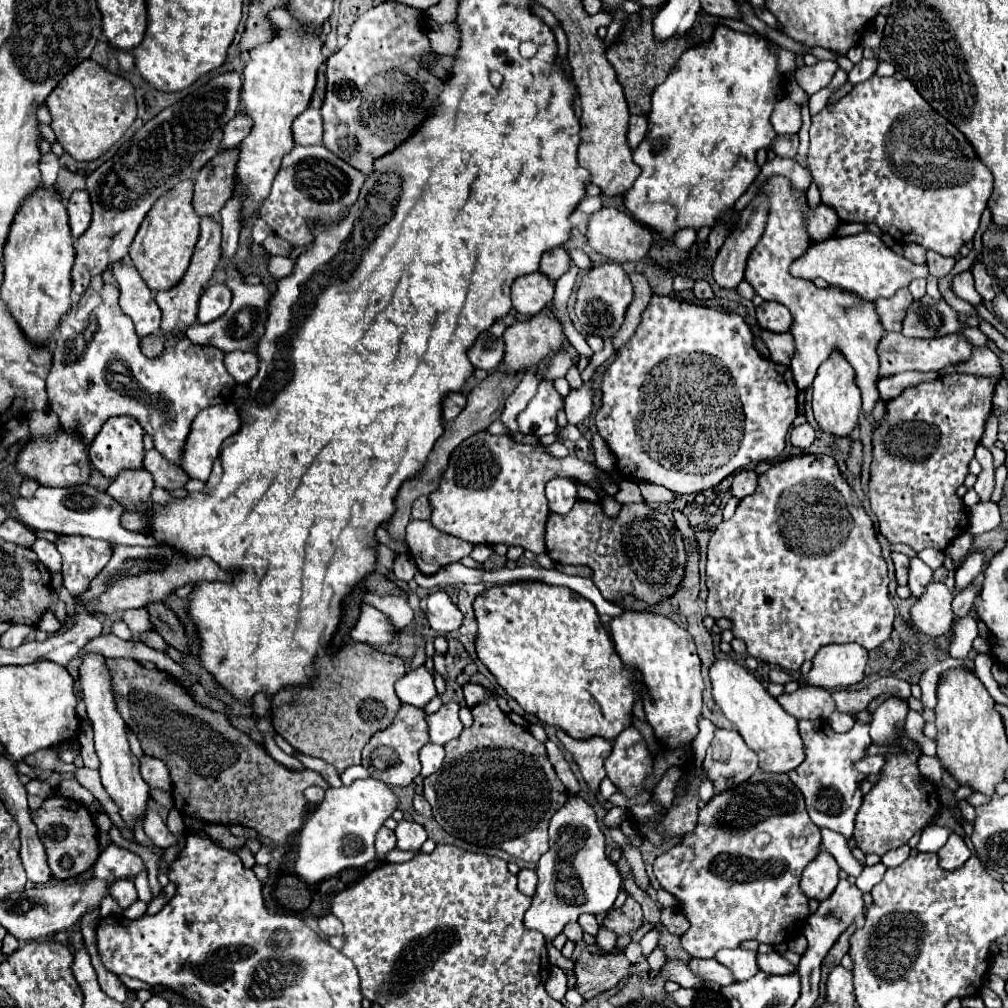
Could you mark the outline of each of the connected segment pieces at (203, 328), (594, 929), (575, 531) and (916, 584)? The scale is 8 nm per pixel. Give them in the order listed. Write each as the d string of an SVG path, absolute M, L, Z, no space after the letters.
M229 264L227 268L227 286L233 292L233 302L229 306L229 310L225 312L225 316L217 318L215 322L209 324L193 324L187 328L185 336L193 342L193 344L203 344L203 346L215 346L221 352L235 352L235 350L243 350L243 352L253 352L257 350L257 342L261 340L263 332L265 332L265 320L267 320L267 302L269 302L269 290L265 286L251 286L243 282L243 274L237 270L235 264Z
M581 914L581 916L579 916L579 924L581 924L581 928L583 928L587 934L597 936L597 932L599 932L599 918L597 918L597 916L593 916L593 914Z
M577 500L577 504L567 512L565 516L549 514L547 520L547 534L545 534L547 554L557 564L575 564L575 566L589 566L593 570L593 582L601 590L603 598L609 602L621 602L623 596L631 594L647 604L661 604L667 598L671 598L683 576L685 576L685 544L683 536L673 524L669 516L659 512L657 508L651 508L647 502L637 504L621 504L621 510L615 518L609 518L599 502L585 502Z
M911 558L911 568L909 568L909 590L911 590L911 598L919 598L927 584L931 582L931 576L933 576L933 570L923 564L919 558Z

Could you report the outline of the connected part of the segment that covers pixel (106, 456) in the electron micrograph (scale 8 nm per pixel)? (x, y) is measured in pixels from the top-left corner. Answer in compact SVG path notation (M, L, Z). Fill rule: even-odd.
M133 416L109 418L89 448L91 464L107 478L115 478L125 468L139 468L145 456L143 434Z

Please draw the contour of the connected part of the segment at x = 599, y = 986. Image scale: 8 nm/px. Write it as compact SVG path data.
M581 952L577 958L575 974L577 974L577 986L575 990L585 998L595 998L597 994L617 986L617 982L629 974L631 962L623 952L611 952L611 954L591 954Z

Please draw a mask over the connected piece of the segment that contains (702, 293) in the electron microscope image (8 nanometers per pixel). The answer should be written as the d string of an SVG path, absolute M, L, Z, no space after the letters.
M697 280L697 282L695 282L693 294L695 294L695 298L699 298L699 300L709 300L709 298L713 298L713 290L711 290L711 286L709 286L705 280Z

